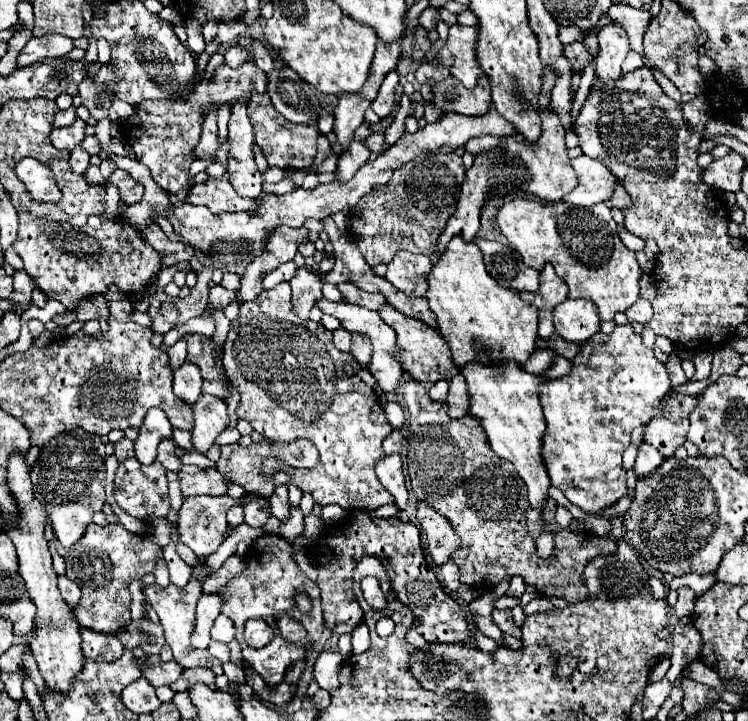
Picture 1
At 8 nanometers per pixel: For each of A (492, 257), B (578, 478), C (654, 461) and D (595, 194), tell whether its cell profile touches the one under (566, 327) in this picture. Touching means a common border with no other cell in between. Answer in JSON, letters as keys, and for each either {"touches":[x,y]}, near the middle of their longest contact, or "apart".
{"A":"apart","B":{"touches":[590,337]},"C":"apart","D":"apart"}

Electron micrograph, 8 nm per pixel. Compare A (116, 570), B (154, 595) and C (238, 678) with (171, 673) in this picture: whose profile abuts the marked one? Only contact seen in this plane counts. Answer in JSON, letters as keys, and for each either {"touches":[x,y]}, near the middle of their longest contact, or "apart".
{"A":"apart","B":{"touches":[178,663]},"C":"apart"}

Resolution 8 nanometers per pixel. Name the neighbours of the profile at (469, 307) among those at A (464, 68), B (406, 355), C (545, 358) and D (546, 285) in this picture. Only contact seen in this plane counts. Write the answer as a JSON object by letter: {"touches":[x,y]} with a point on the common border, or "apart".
{"A":"apart","B":{"touches":[448,346]},"C":{"touches":[528,357]},"D":{"touches":[536,312]}}

